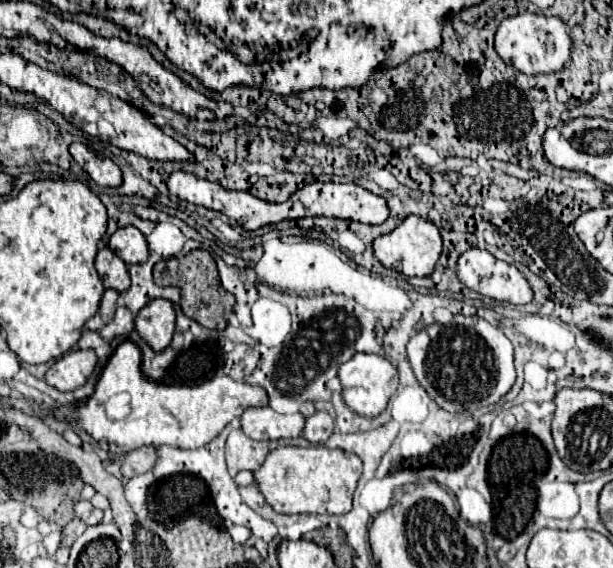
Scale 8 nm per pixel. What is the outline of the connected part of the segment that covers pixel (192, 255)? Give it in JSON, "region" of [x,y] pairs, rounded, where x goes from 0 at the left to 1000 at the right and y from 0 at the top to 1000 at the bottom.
{"region":[[[312,440],[302,447],[292,461],[292,489],[289,489],[289,507],[295,511],[295,546],[302,556],[312,563],[325,567],[334,577],[354,577],[364,581],[370,574],[370,556],[380,546],[383,525],[364,504],[357,500],[357,482],[351,458],[338,440]]]}

